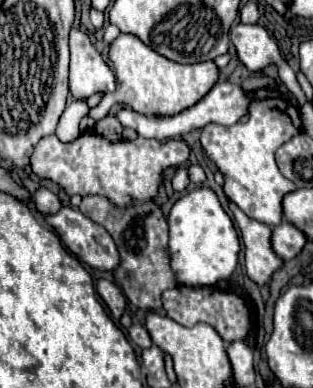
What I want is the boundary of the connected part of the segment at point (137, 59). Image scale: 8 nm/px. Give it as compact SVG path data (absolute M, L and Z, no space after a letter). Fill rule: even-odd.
M121 33L109 45L107 55L119 79L119 87L115 93L105 95L97 107L89 110L89 115L96 121L107 117L110 108L116 103L129 105L135 111L143 111L143 115L171 115L171 111L183 111L183 107L191 107L191 103L203 99L203 95L207 95L219 77L219 69L213 61L195 65L175 63L129 33Z

